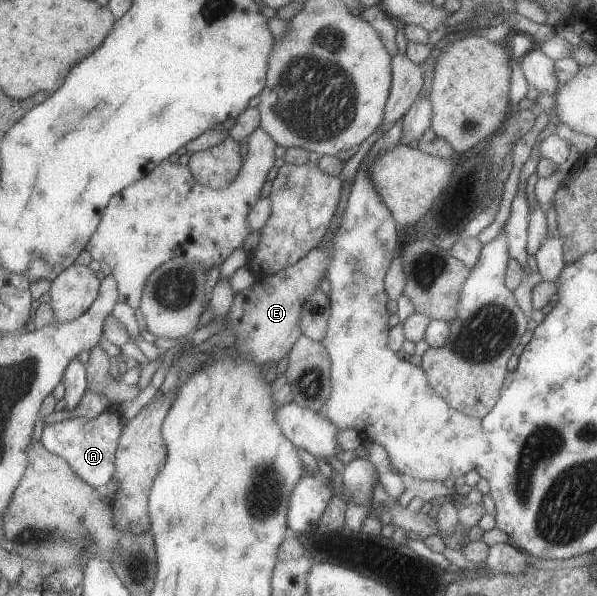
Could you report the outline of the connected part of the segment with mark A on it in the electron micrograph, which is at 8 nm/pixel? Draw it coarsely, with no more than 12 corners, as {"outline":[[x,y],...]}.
{"outline":[[93,419],[44,425],[39,442],[81,481],[106,490],[126,421]]}

